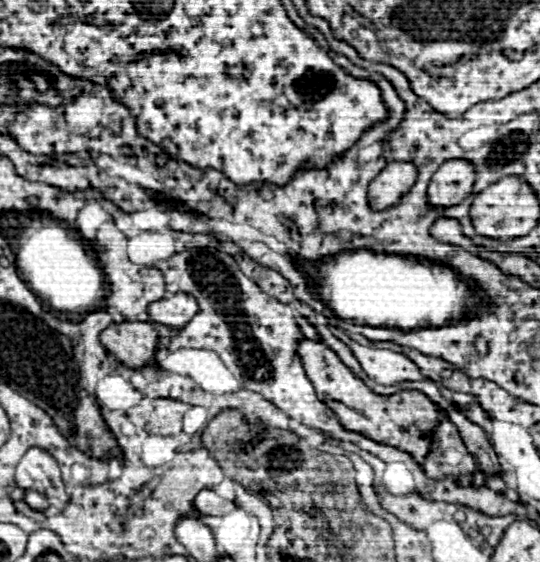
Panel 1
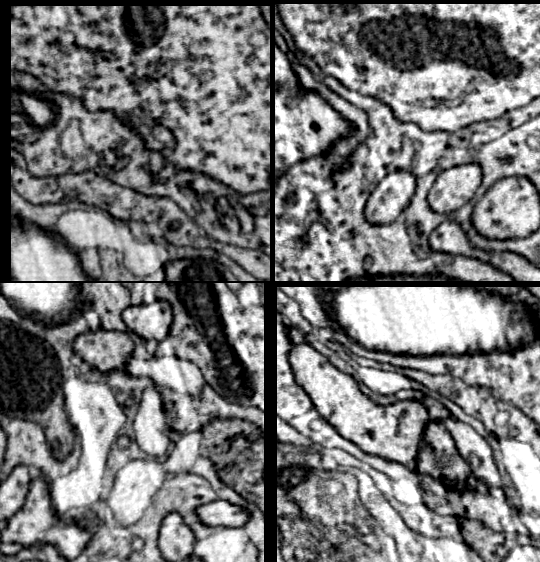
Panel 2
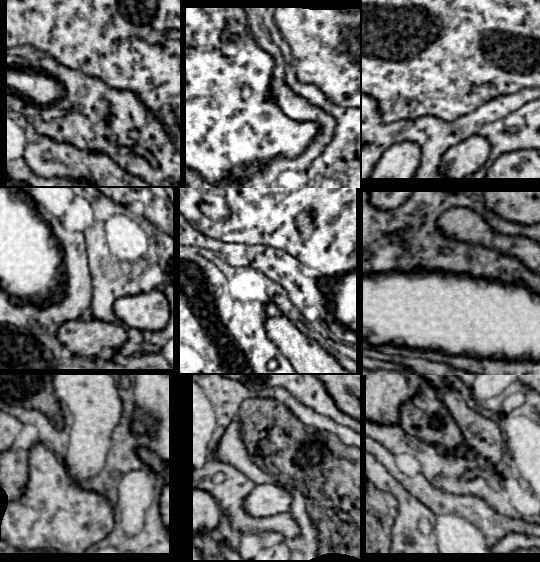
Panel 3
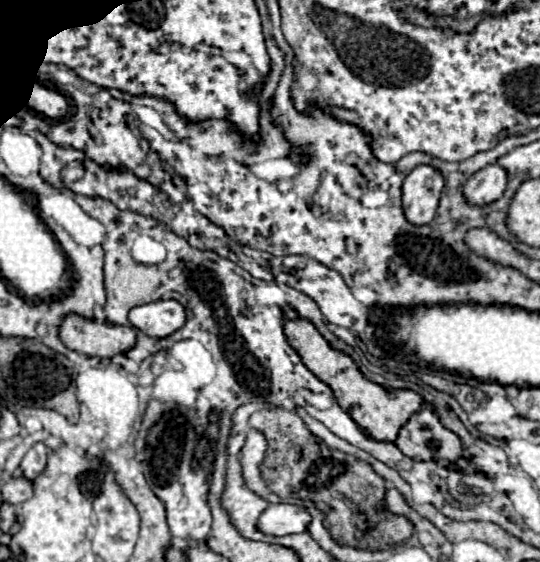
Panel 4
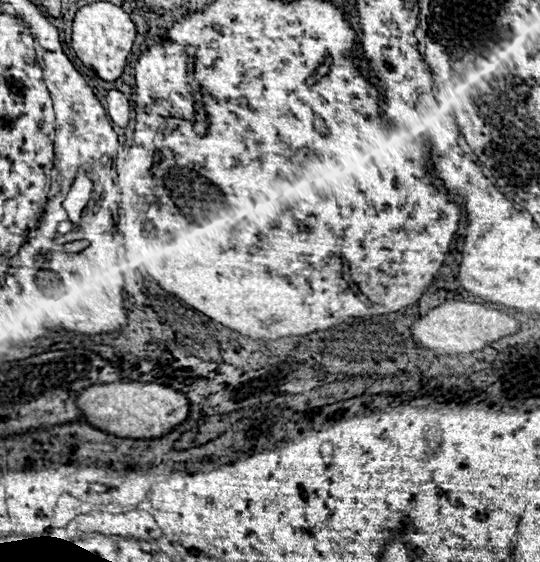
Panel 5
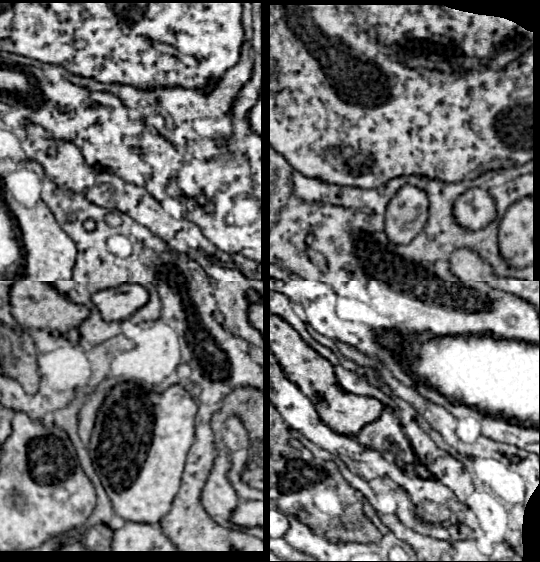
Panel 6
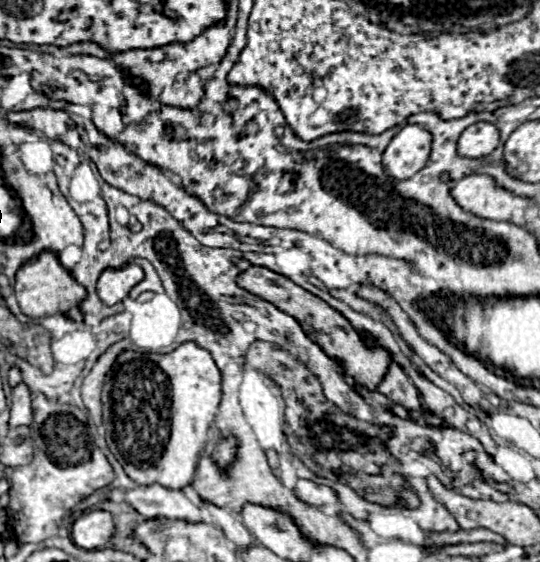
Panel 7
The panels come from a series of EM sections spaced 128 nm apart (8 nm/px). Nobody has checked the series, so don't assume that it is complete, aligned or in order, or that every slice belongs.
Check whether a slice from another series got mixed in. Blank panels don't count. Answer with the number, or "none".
5

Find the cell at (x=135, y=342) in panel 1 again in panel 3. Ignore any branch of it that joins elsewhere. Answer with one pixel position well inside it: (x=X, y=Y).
(x=84, y=337)

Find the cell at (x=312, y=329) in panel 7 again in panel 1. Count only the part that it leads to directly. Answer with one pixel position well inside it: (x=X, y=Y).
(x=407, y=420)

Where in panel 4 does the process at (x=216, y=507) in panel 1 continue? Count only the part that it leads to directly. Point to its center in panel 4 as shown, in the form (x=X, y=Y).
(x=280, y=520)

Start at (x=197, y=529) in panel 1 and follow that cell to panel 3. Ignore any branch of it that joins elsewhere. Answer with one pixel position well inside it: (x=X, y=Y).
(x=201, y=511)

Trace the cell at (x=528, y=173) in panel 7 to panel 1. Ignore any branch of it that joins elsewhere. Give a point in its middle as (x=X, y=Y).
(x=509, y=209)

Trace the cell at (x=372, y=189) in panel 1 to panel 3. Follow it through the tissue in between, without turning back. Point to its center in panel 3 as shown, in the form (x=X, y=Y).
(x=396, y=168)

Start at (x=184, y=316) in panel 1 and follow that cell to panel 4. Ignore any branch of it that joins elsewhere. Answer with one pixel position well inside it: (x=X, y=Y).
(x=158, y=320)

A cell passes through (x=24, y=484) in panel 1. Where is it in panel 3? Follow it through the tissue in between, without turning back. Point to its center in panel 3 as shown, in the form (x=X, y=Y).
(x=11, y=474)

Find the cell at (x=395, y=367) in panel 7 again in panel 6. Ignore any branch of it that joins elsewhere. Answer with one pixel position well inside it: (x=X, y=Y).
(x=387, y=434)

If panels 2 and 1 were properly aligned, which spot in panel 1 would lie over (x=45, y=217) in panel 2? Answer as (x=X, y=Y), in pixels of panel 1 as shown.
(x=47, y=188)

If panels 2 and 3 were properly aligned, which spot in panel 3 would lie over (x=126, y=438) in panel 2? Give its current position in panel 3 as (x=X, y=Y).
(x=129, y=432)

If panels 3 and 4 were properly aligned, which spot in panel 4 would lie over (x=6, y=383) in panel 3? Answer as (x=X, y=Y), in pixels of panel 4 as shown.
(x=35, y=398)

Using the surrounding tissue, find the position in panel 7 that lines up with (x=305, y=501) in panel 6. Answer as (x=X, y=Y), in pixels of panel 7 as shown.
(x=327, y=475)

